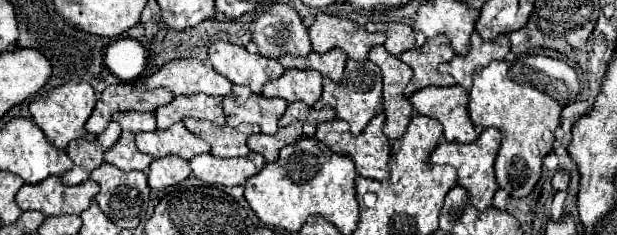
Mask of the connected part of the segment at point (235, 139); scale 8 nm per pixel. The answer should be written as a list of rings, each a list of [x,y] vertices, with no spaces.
[[[186,118],[184,126],[206,140],[212,146],[212,154],[218,158],[232,158],[232,156],[246,156],[250,148],[246,146],[246,138],[250,134],[258,134],[260,128],[252,124],[240,124],[236,128],[232,126],[216,126],[206,120],[194,120]]]

